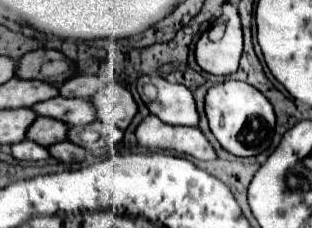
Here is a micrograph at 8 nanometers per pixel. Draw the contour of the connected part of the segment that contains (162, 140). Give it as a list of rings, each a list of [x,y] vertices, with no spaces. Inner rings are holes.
[[[147,115],[135,131],[137,139],[145,147],[157,147],[167,151],[177,151],[191,155],[195,159],[211,161],[215,159],[215,151],[205,139],[205,135],[197,127],[173,127],[159,121],[155,115]]]

